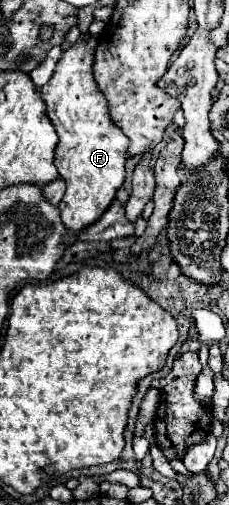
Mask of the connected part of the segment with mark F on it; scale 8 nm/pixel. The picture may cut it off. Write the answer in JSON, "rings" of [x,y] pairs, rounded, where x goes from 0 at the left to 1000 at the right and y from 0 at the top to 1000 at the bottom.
{"rings":[[[354,65],[345,77],[266,105],[231,152],[179,172],[205,228],[258,267],[240,331],[293,362],[258,414],[301,461],[371,453],[459,422],[511,374],[546,358],[546,319],[563,311],[563,275],[476,232],[476,204],[441,176],[424,176],[424,160],[406,152],[406,97],[424,97],[424,69]]]}

